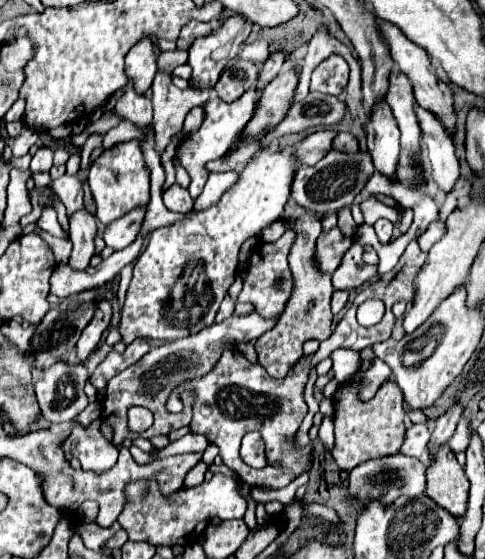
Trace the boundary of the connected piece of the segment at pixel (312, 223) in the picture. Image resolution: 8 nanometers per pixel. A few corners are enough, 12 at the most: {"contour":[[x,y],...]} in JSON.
{"contour":[[289,201],[293,293],[255,341],[275,379],[331,335],[331,275],[315,269],[319,215]]}

